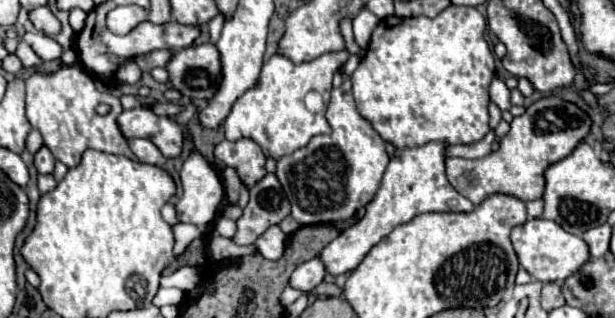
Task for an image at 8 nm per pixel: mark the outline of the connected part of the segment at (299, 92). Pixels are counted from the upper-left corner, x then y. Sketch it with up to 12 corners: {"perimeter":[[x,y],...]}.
{"perimeter":[[341,50],[293,64],[271,56],[261,82],[231,108],[229,142],[255,140],[279,160],[313,136],[329,134],[325,112],[325,104]]}

